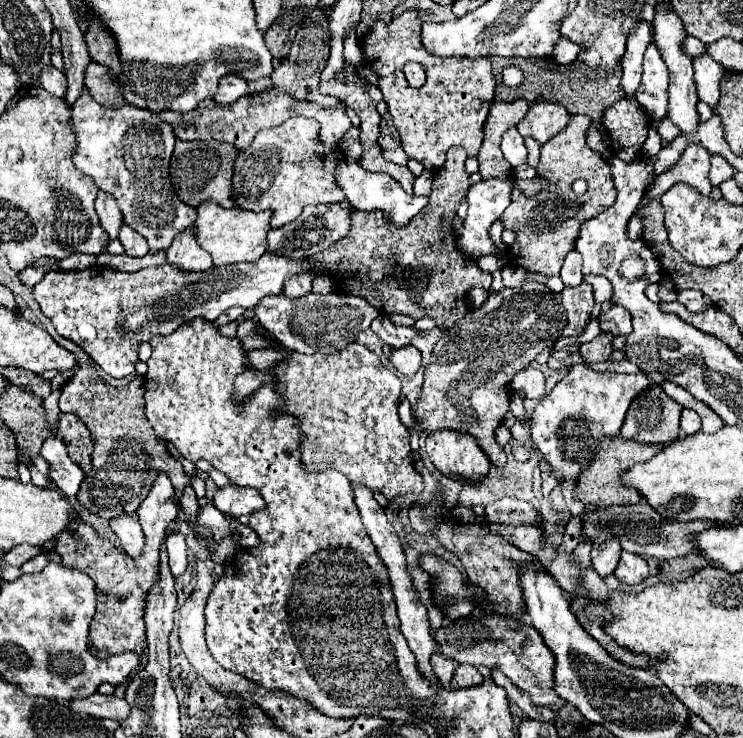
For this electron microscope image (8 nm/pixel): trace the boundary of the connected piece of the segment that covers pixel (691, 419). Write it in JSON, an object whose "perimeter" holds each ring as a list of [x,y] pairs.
{"perimeter":[[[684,408],[682,410],[682,418],[680,418],[680,426],[686,434],[696,434],[700,430],[700,418],[694,410],[690,408]]]}

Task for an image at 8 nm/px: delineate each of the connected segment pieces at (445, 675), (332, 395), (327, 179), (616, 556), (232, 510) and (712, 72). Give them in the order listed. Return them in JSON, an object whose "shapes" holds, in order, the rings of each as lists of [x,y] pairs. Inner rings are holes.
{"shapes":[[[[434,652],[430,662],[432,662],[432,670],[440,678],[440,682],[450,682],[452,680],[452,674],[454,674],[452,660],[444,660],[444,656],[440,656],[440,652]]],[[[354,342],[344,348],[344,352],[336,354],[296,354],[290,352],[290,360],[302,360],[288,368],[288,360],[280,362],[274,368],[280,384],[280,392],[286,398],[286,408],[290,414],[300,418],[302,434],[306,436],[302,444],[302,460],[306,470],[320,472],[334,468],[348,476],[352,486],[364,484],[372,488],[372,492],[382,492],[388,500],[396,496],[404,496],[406,492],[420,494],[424,490],[422,478],[418,476],[412,458],[410,458],[410,434],[400,424],[398,416],[398,400],[400,400],[400,378],[382,366],[380,358],[370,352],[366,346]],[[344,360],[354,360],[354,368],[348,366]]],[[[290,118],[284,124],[268,130],[260,130],[254,138],[254,142],[246,148],[240,150],[236,162],[234,162],[234,202],[238,208],[244,210],[266,210],[270,208],[274,212],[270,224],[272,228],[280,228],[292,220],[296,220],[302,212],[304,206],[308,204],[326,204],[326,202],[342,202],[344,192],[336,184],[336,168],[342,162],[344,152],[338,146],[328,148],[320,140],[320,124],[310,118]]],[[[608,538],[606,542],[596,544],[592,548],[592,564],[594,564],[596,572],[600,576],[612,574],[616,570],[618,560],[620,560],[620,552],[622,552],[622,548],[620,548],[620,542],[618,540]]],[[[236,484],[220,488],[214,496],[214,506],[226,516],[240,518],[264,508],[264,498],[252,488],[240,488]]],[[[704,54],[702,58],[694,58],[693,68],[693,79],[698,88],[698,98],[706,102],[710,108],[714,108],[720,100],[720,80],[726,68],[708,54]]]]}

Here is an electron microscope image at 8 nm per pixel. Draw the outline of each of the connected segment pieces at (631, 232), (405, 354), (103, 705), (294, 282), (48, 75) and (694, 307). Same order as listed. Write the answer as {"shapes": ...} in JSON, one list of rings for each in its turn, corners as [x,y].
{"shapes":[[[[640,208],[632,214],[632,220],[628,220],[628,236],[638,240],[642,236],[642,218],[640,218]]],[[[404,346],[404,348],[398,348],[392,352],[390,362],[396,366],[398,372],[402,372],[406,376],[414,376],[418,372],[418,368],[422,366],[422,354],[414,346]]],[[[96,692],[88,698],[82,698],[82,700],[72,700],[70,710],[90,714],[94,718],[112,718],[118,722],[124,720],[130,712],[126,700],[120,700],[116,696],[104,696],[100,692]]],[[[298,276],[298,278],[290,278],[284,284],[284,296],[288,296],[290,300],[296,300],[300,296],[306,296],[310,292],[310,276]]],[[[54,66],[44,68],[44,72],[40,74],[40,84],[44,90],[48,90],[52,96],[56,98],[66,98],[66,90],[68,90],[68,80],[66,74],[56,70]]],[[[682,290],[678,292],[678,302],[682,302],[690,312],[704,312],[712,306],[710,298],[700,290]]]]}

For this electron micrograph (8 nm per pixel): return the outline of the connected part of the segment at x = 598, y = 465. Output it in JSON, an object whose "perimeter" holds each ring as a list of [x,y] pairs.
{"perimeter":[[[622,436],[602,438],[598,444],[596,460],[590,464],[588,470],[584,470],[576,484],[576,496],[592,506],[614,506],[614,504],[640,504],[644,502],[644,496],[636,492],[634,488],[628,488],[620,482],[620,476],[632,468],[638,462],[650,460],[656,452],[660,452],[668,444],[656,444],[656,448],[648,448],[648,444],[636,444],[634,440],[624,440]]]}

